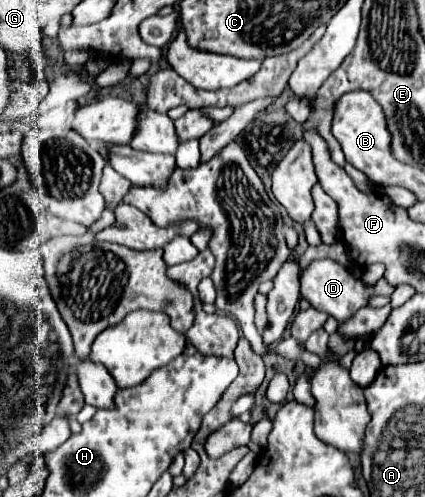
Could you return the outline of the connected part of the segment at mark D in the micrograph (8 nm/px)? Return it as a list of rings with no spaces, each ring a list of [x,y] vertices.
[[[320,259],[312,261],[310,267],[300,275],[300,295],[312,303],[314,309],[324,311],[338,319],[338,323],[344,323],[350,319],[358,309],[366,307],[370,297],[374,295],[386,295],[390,297],[390,283],[386,279],[380,279],[376,285],[366,285],[362,279],[356,279],[344,265],[332,261],[332,259]]]

